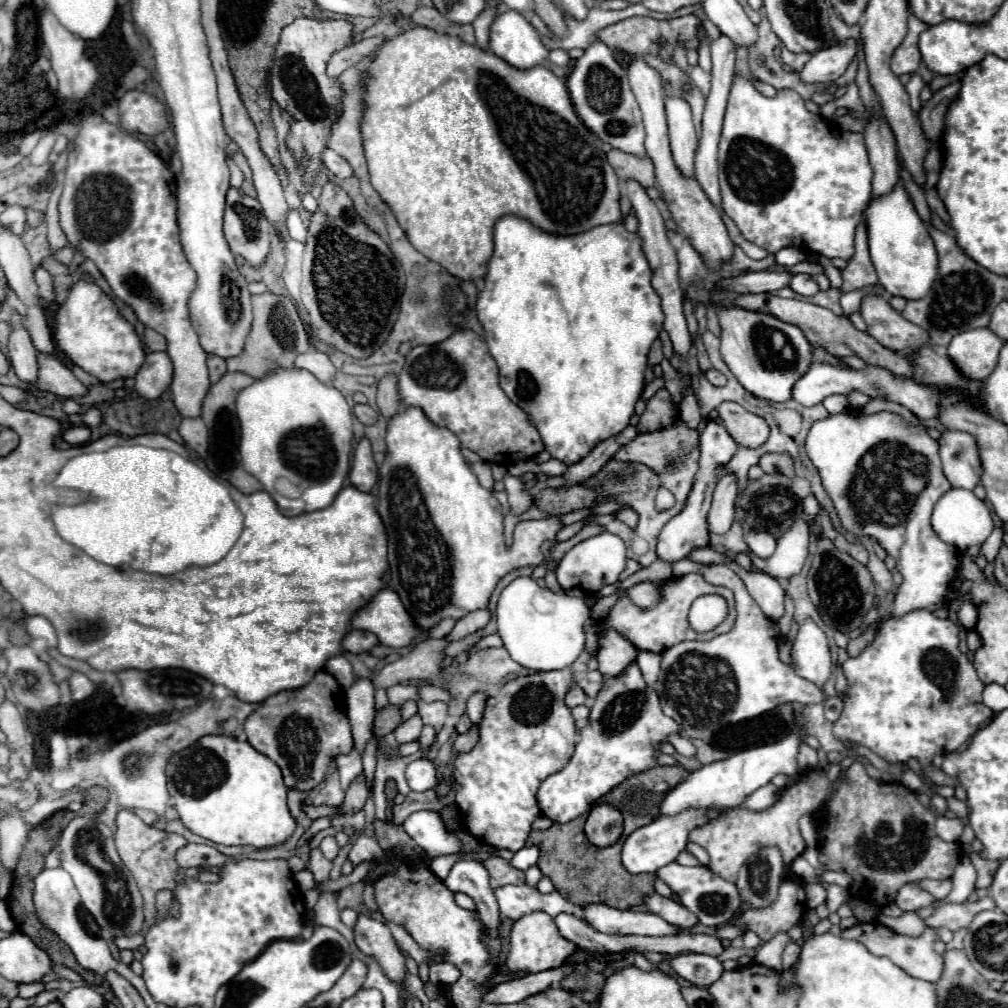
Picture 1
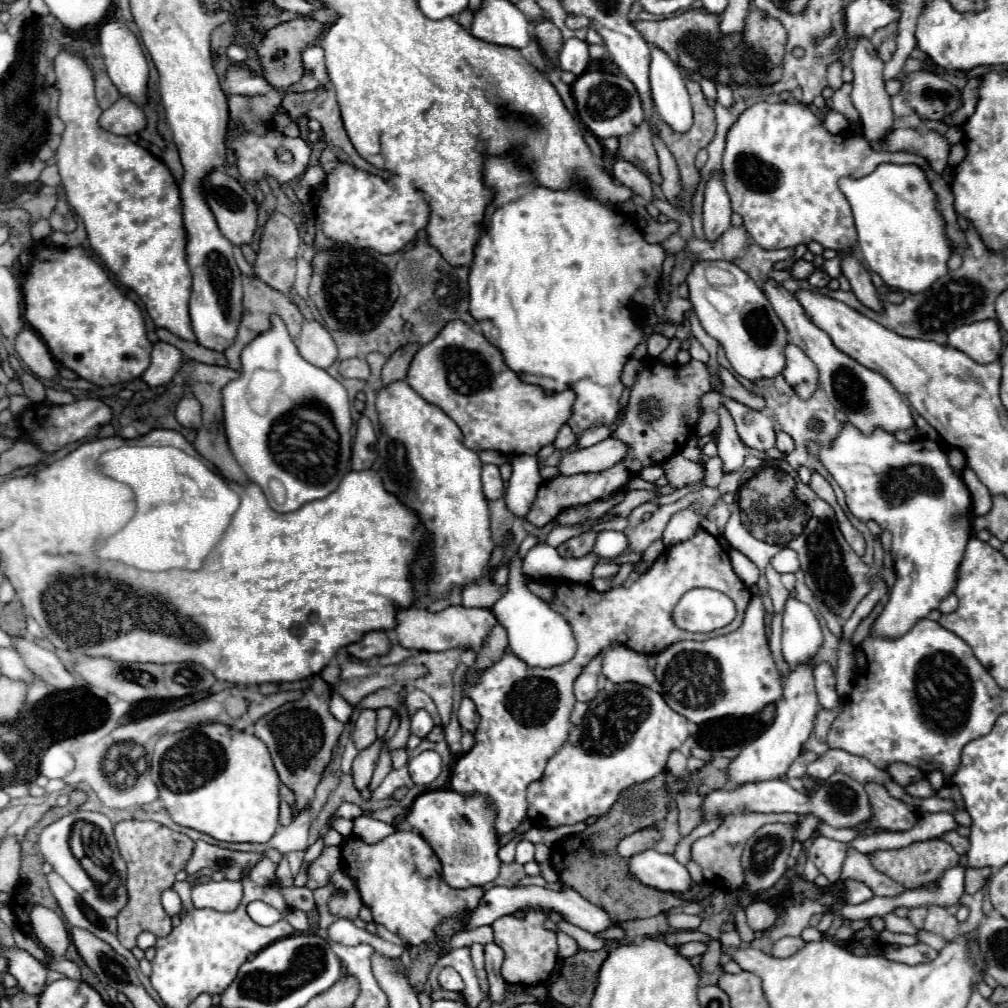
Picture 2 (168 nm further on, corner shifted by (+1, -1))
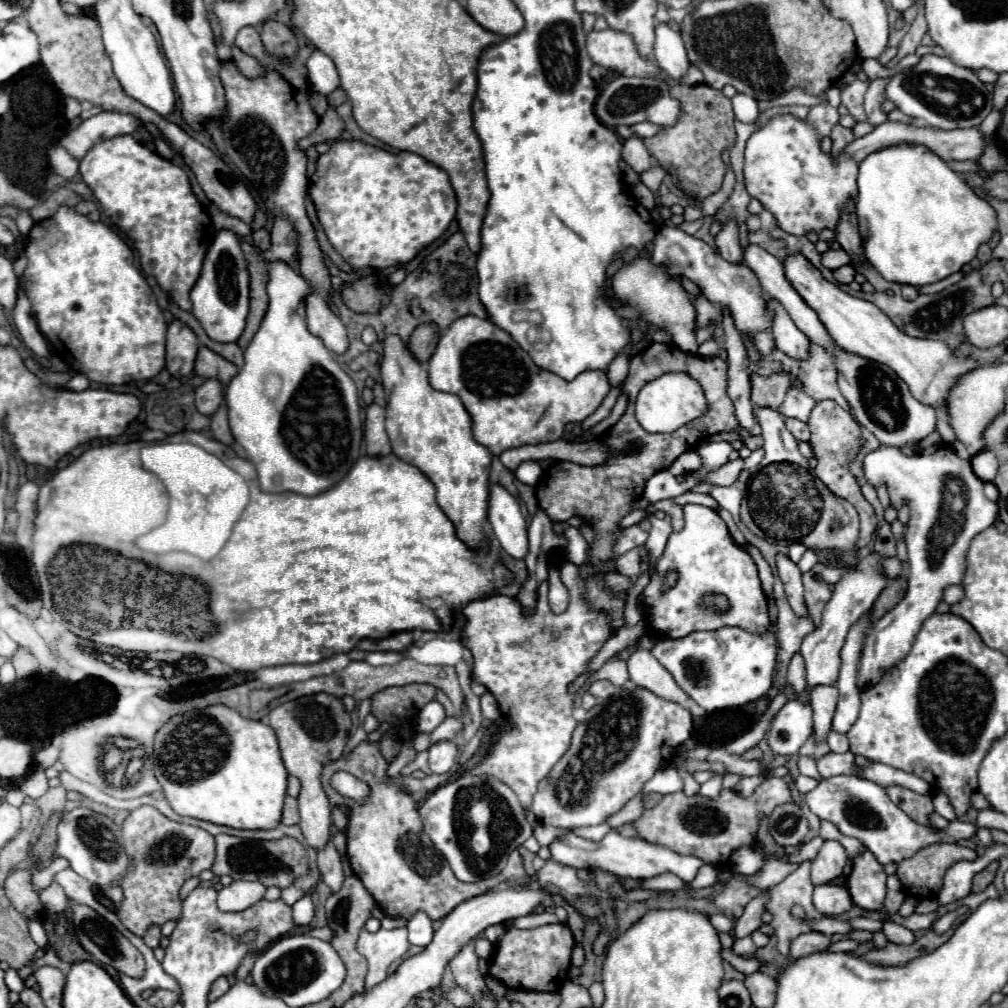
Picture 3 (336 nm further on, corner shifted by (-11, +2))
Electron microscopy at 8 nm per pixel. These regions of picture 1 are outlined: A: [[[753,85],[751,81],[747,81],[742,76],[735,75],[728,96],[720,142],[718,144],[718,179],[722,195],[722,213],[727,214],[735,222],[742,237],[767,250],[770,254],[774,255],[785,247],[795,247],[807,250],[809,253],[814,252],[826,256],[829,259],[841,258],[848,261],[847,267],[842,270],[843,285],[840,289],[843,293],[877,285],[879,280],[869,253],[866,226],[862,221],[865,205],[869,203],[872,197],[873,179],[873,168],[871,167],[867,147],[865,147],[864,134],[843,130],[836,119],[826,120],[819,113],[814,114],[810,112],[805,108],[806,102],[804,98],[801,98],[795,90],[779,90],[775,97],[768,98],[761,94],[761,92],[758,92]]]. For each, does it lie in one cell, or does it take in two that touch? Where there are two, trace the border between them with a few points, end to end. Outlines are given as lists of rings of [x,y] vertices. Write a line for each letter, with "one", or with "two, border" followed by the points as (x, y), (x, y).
A: two, border (862, 221), (855, 228), (854, 252), (847, 260)

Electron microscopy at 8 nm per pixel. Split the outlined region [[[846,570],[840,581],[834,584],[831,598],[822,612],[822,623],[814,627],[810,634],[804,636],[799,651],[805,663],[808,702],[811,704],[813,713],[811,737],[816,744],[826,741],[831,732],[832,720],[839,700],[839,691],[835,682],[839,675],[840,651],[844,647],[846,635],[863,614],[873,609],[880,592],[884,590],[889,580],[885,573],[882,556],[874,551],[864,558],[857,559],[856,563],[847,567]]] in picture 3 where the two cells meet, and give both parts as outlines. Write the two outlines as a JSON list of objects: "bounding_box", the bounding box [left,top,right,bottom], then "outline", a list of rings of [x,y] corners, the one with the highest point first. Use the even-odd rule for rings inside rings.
[{"bounding_box":[799,551,889,692],"outline":[[[874,551],[864,558],[857,559],[856,563],[847,567],[846,570],[840,581],[834,584],[831,598],[822,612],[822,623],[814,627],[810,634],[806,634],[801,642],[799,653],[803,656],[805,663],[807,692],[817,685],[835,684],[841,665],[840,651],[844,647],[846,635],[863,614],[873,609],[880,592],[884,590],[889,580],[885,573],[882,556]]]},{"bounding_box":[808,683,839,743],"outline":[[[836,683],[832,685],[817,685],[808,691],[808,702],[813,713],[812,734],[814,743],[826,741],[831,732],[833,716],[838,705],[839,691]]]}]

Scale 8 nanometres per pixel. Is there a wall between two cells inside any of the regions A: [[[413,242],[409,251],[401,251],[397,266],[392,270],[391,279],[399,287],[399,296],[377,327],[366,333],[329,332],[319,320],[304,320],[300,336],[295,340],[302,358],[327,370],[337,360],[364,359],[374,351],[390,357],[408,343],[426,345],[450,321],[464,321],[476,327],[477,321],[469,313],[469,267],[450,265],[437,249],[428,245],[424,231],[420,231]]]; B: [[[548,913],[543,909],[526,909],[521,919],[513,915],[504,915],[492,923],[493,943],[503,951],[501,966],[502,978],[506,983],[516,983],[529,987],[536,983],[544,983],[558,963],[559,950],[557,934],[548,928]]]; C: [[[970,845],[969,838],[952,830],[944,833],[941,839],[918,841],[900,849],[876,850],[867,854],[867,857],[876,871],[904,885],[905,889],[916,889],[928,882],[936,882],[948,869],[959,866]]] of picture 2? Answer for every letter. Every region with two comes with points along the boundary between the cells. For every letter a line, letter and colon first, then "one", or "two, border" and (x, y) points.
A: two, border (331, 332), (330, 336), (336, 345), (337, 359)
B: one
C: two, border (941, 839), (945, 840), (962, 858)

